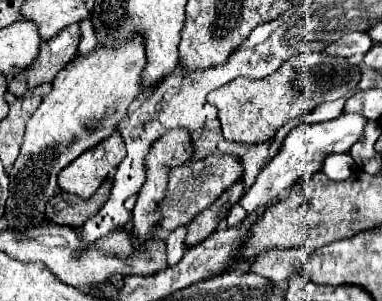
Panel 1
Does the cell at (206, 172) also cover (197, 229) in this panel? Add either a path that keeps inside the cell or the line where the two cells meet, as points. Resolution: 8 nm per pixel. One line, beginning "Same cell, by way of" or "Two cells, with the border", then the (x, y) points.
Two cells, with the border (187, 226), (200, 212), (209, 208), (214, 202), (217, 202), (218, 198), (228, 188), (241, 181)

